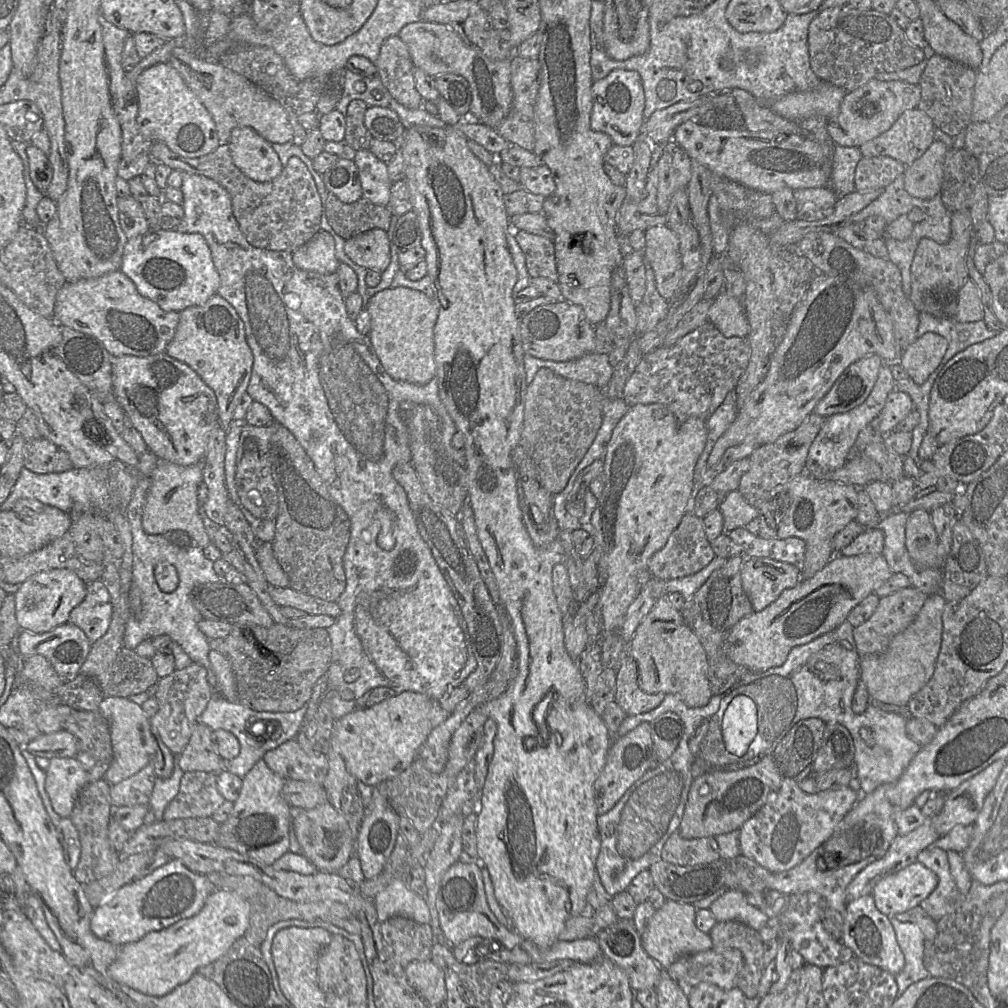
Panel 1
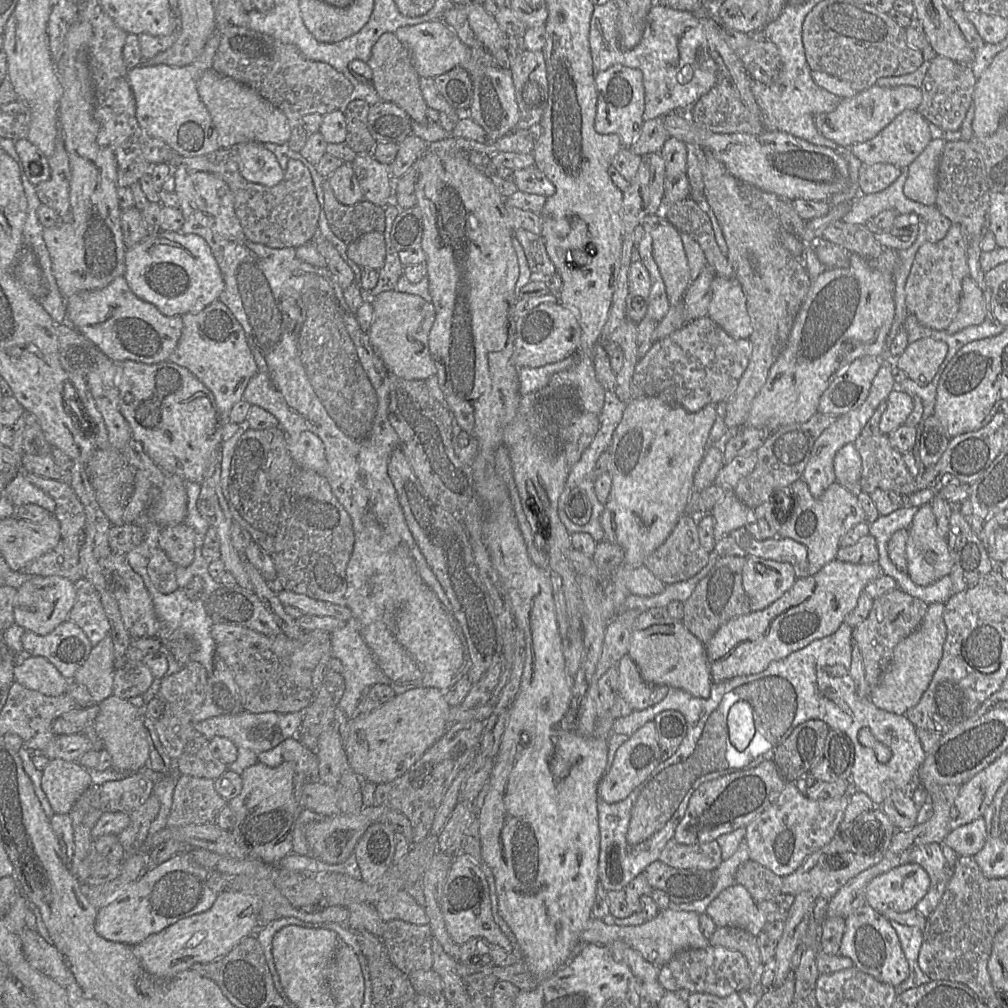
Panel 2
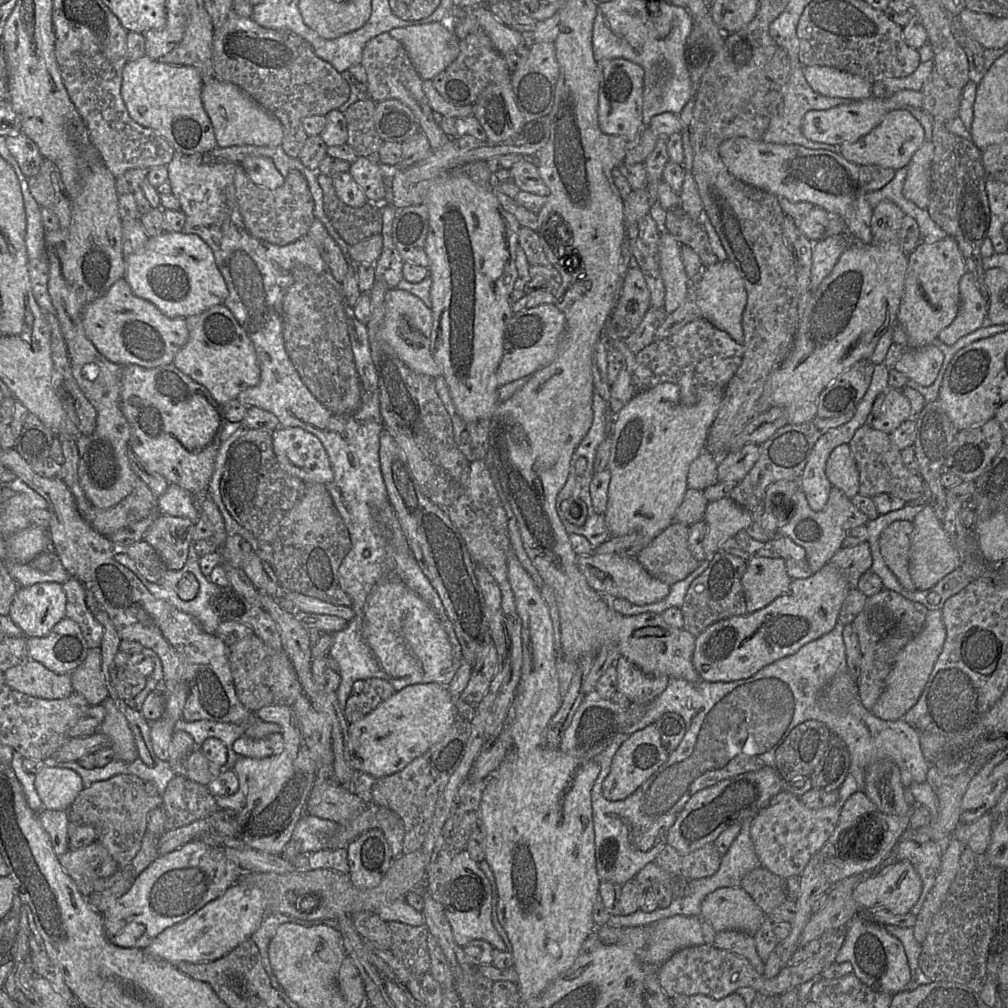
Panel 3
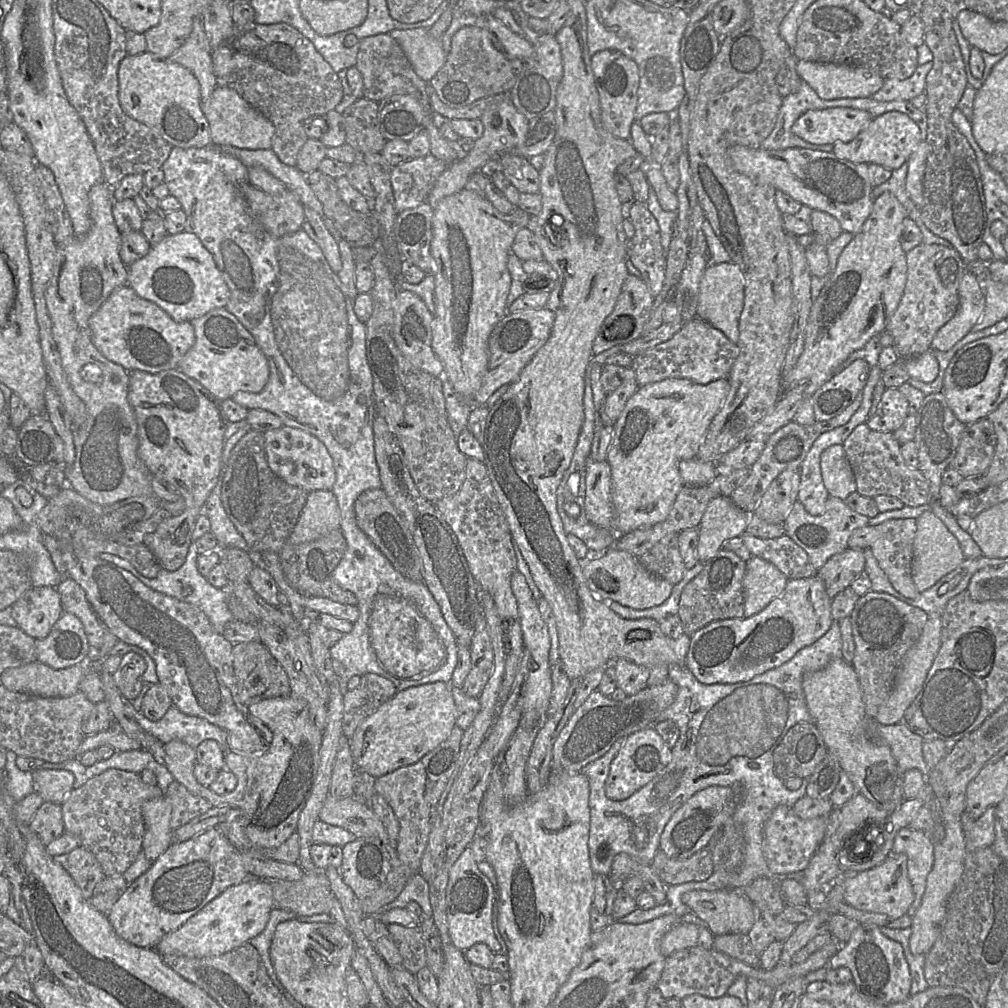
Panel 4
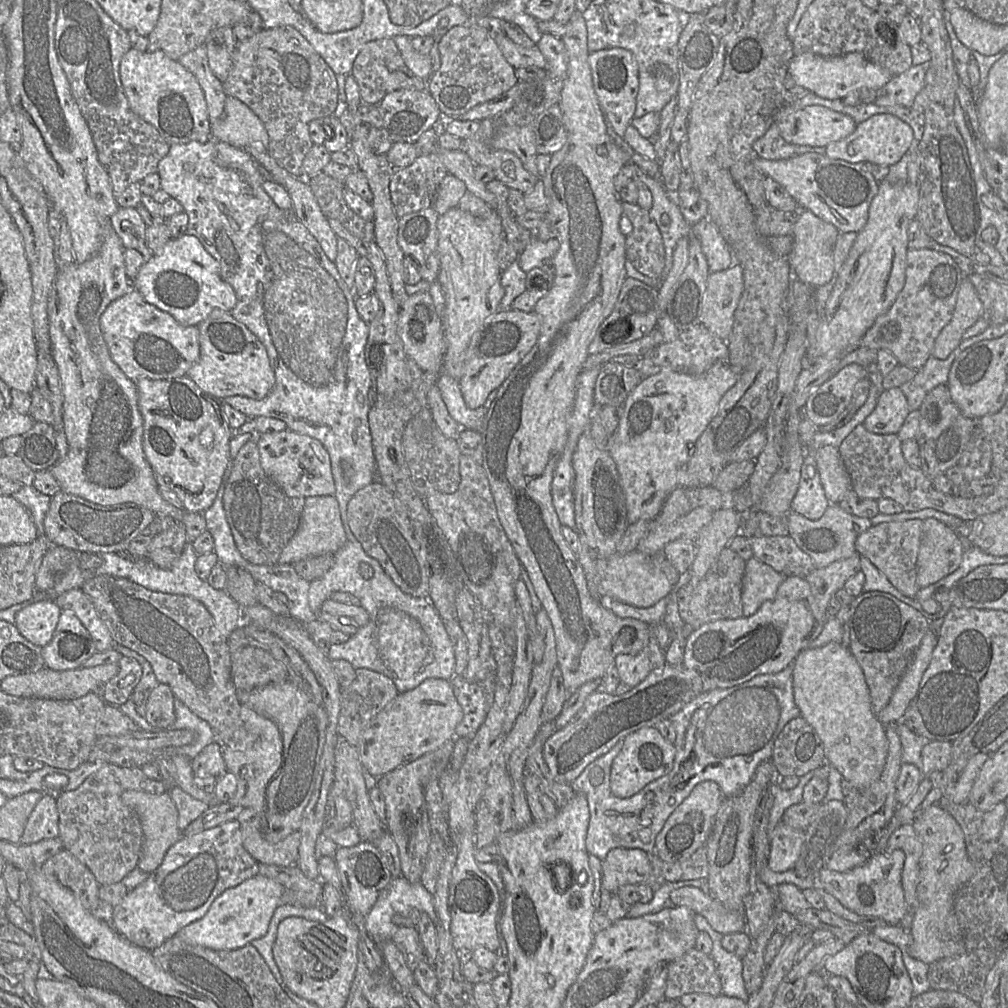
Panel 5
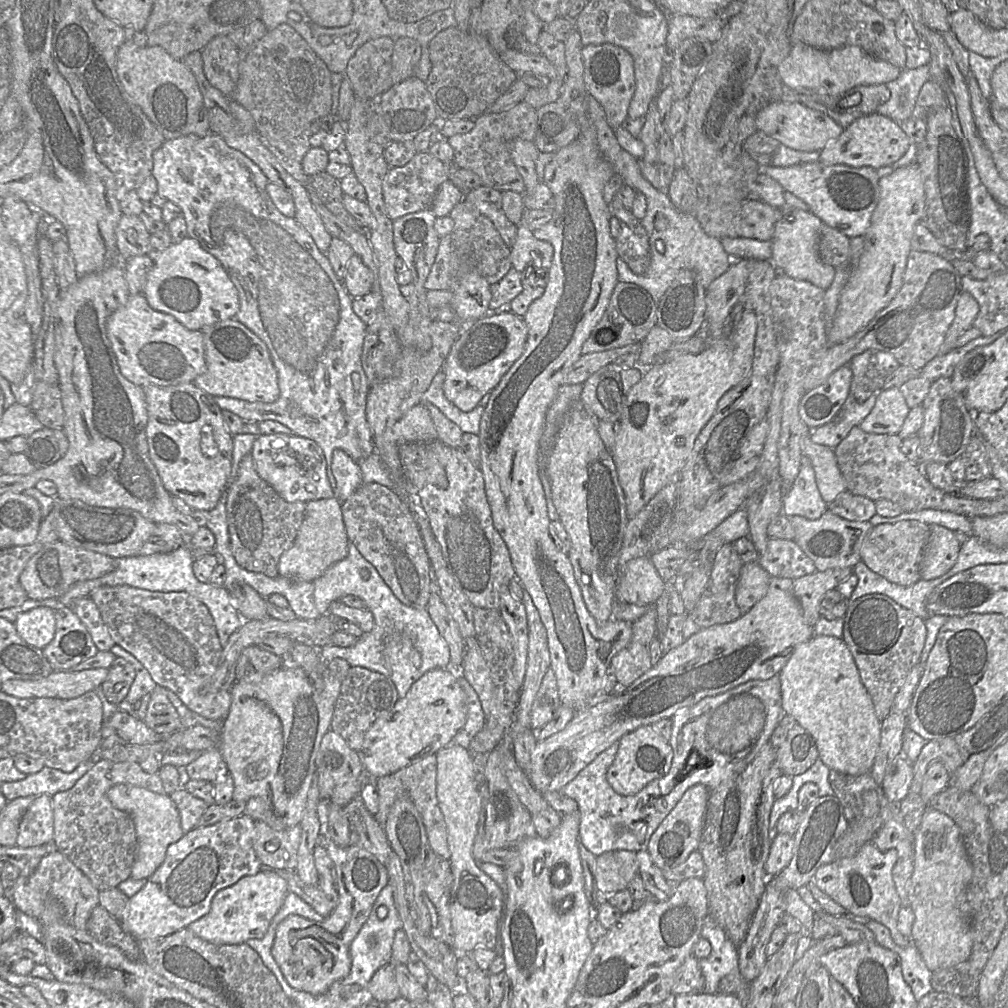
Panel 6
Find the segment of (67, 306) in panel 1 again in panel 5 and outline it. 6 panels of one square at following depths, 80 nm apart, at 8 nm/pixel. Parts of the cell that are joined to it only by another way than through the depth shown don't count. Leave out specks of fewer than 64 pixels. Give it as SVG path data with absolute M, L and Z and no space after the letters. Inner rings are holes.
M134 287L108 305L100 327L112 360L133 381L186 376L200 356L198 327L180 325L169 313L146 302Z

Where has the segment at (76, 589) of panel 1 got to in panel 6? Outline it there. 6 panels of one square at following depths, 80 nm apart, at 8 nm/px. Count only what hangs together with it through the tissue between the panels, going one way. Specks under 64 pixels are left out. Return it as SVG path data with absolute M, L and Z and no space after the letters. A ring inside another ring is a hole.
M40 606L20 613L15 626L18 635L28 644L44 649L55 635L55 610Z

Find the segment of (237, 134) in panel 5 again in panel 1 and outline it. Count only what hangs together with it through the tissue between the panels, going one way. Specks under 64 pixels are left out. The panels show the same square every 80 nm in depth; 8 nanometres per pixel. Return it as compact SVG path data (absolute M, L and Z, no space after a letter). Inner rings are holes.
M178 46L172 50L169 62L211 114L220 145L228 144L236 127L250 127L270 143L285 144L293 139L293 128L282 105L244 76L215 61L206 61Z

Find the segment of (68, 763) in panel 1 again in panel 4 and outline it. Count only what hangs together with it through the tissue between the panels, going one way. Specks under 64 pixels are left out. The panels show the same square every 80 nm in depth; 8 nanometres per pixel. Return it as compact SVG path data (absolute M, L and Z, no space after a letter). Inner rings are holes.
M38 769L34 772L35 791L44 801L62 804L74 789L74 775L66 770Z

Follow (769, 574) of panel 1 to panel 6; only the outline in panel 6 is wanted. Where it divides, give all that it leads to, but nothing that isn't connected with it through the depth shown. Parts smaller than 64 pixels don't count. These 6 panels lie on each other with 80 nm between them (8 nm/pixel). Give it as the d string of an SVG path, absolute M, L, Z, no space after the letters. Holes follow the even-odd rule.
M758 562L743 564L735 590L736 604L742 614L748 613L766 595L770 578Z

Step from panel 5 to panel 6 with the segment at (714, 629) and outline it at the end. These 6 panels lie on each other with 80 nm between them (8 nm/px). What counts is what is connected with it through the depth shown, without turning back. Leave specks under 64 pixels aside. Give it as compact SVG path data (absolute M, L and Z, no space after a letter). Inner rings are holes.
M771 577L766 595L759 602L757 602L748 613L743 614L739 619L730 623L716 624L707 628L701 628L697 633L693 634L687 640L685 640L681 646L664 654L662 659L656 665L654 665L649 671L641 675L631 685L629 685L626 692L620 695L603 693L597 694L591 699L590 703L585 709L578 713L575 713L574 717L569 721L569 723L563 730L549 736L543 741L537 741L537 744L531 753L529 771L527 772L527 777L531 785L540 793L544 793L547 791L559 791L563 786L573 780L583 768L591 763L599 753L609 748L623 735L632 732L641 726L653 725L661 719L671 718L679 709L692 706L705 697L714 696L726 692L750 680L766 680L772 678L774 675L779 674L781 669L785 666L785 664L791 657L794 648L798 644L808 641L813 636L814 627L806 623L800 602L794 595L793 580L790 578Z

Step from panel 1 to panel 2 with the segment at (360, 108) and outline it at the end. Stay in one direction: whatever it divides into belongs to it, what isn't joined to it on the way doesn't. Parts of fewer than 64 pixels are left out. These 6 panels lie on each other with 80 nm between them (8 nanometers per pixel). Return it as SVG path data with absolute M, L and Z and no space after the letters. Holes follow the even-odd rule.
M364 100L350 102L344 111L346 118L345 142L357 154L372 154L377 143L368 128L368 113L371 105Z

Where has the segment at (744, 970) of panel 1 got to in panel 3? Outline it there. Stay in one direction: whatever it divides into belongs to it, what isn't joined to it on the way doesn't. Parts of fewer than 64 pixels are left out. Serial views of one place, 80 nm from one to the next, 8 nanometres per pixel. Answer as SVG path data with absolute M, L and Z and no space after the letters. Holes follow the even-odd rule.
M738 930L716 932L712 945L744 957L755 971L764 973L764 962L757 953L754 937Z

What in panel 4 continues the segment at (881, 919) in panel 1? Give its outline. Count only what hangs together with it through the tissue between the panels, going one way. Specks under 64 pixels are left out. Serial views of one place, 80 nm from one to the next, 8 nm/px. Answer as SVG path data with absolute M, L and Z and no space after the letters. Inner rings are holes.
M860 924L850 939L830 958L828 968L846 967L851 971L856 987L878 1004L902 1002L910 996L911 974L902 945L887 938L876 925Z

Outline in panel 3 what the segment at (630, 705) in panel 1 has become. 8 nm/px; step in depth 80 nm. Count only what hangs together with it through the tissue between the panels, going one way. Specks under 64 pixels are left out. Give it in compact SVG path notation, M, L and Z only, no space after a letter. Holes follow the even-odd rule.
M620 657L613 666L617 670L617 690L631 703L648 705L667 687L668 676L647 675L624 657Z

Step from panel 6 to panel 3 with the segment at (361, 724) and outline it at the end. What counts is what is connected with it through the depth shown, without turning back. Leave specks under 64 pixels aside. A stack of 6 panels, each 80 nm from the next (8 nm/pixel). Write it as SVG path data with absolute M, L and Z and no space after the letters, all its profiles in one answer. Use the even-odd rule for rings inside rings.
M380 678L366 679L362 692L351 694L347 699L343 710L347 722L350 724L359 721L395 692L394 687L386 680Z

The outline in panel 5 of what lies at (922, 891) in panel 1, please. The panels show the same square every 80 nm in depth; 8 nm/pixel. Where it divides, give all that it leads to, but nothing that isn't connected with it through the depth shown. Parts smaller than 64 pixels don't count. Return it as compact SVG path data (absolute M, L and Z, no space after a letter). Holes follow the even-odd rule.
M903 851L891 854L874 854L862 865L845 872L822 868L817 872L817 884L834 896L845 908L859 915L883 919L888 925L899 925L907 913L901 874L905 861Z

